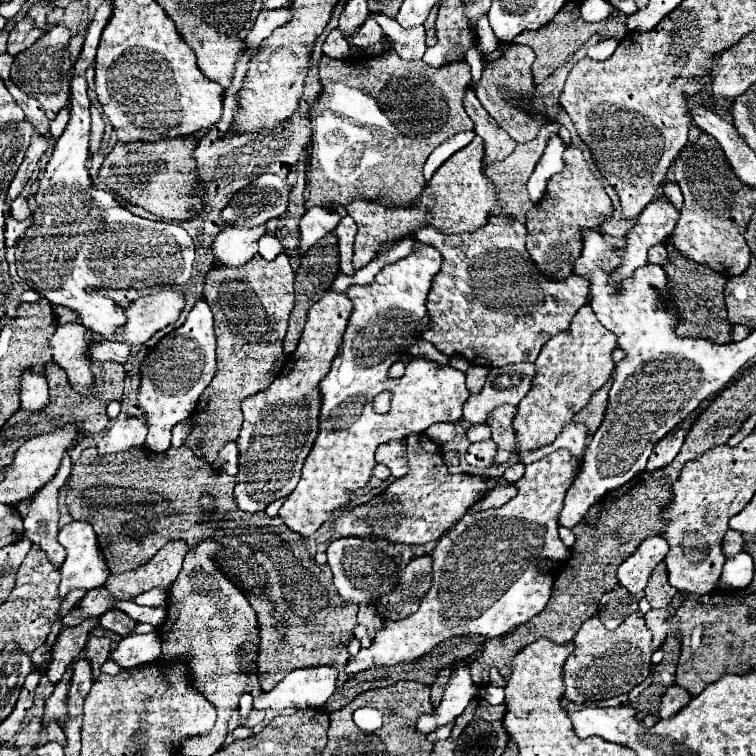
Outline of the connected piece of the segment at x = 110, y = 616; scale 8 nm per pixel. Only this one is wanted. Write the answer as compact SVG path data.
M120 609L106 611L100 617L100 625L106 630L114 631L114 633L122 635L122 637L124 635L130 635L134 631L134 627L136 627L136 623L132 623L130 617L124 611L120 611Z

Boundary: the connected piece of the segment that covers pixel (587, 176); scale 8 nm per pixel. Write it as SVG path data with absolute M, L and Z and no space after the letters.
M568 147L564 151L564 163L564 171L548 179L548 189L542 201L526 213L526 249L536 267L554 281L572 275L572 263L582 249L578 231L582 227L598 231L602 221L612 213L610 197L606 195L602 181L590 171L582 151L578 147Z

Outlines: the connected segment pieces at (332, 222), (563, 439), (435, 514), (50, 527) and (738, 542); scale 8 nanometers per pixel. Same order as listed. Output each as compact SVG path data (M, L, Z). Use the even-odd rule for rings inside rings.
M322 207L308 209L300 219L300 243L296 247L296 257L304 255L328 231L334 231L338 221L340 215L336 211L328 211Z
M568 421L568 425L564 425L564 429L560 431L560 435L556 437L556 441L552 445L554 445L554 449L558 449L558 447L568 449L574 457L584 457L588 439L590 439L590 433L584 423Z
M424 433L410 435L404 457L408 461L408 473L392 479L388 487L376 497L378 503L368 501L358 507L340 509L332 529L336 537L382 537L390 543L426 545L438 541L472 503L486 495L488 485L480 475L452 475L442 461L442 447L430 441Z
M64 455L60 469L52 477L52 481L48 481L48 485L44 485L32 495L30 511L28 511L28 517L24 519L24 535L32 543L38 543L54 565L62 565L66 557L64 547L56 539L58 519L60 519L56 497L70 475L70 467L72 467L72 461L68 455Z
M728 531L726 537L724 537L724 555L726 557L734 557L736 553L740 553L740 547L744 547L744 541L742 541L742 533L738 531Z

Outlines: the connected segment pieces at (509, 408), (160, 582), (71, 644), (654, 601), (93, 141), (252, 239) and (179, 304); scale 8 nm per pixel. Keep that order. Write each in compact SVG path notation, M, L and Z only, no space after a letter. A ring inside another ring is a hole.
M502 405L496 407L494 411L488 413L488 427L492 429L492 439L498 445L498 453L496 453L496 463L502 465L512 457L512 449L514 449L514 431L512 431L512 419L516 415L516 407L514 405Z
M176 539L166 543L148 563L138 569L114 575L110 573L104 587L116 601L132 601L140 593L150 589L162 589L168 593L172 581L176 581L186 555L186 543Z
M88 617L82 621L82 625L62 629L52 649L52 665L48 665L46 669L46 675L52 683L58 683L64 671L68 669L68 665L80 655L80 649L84 647L90 629L94 629L96 625L98 625L98 617Z
M664 563L656 565L656 569L652 571L652 575L648 579L648 585L646 585L644 593L646 593L646 599L650 601L652 607L664 607L674 597L676 589L668 583L668 573L666 573Z
M92 105L90 107L90 113L92 113L92 131L90 131L90 151L98 151L100 143L102 143L102 133L104 133L104 119L102 115L98 113L98 109Z
M224 227L212 241L214 267L240 267L258 253L258 239L266 233L266 227Z
M158 291L146 297L136 299L132 305L126 307L126 323L122 325L122 331L116 333L116 341L128 343L128 345L142 345L148 341L158 329L174 323L184 307L184 295L176 291Z

